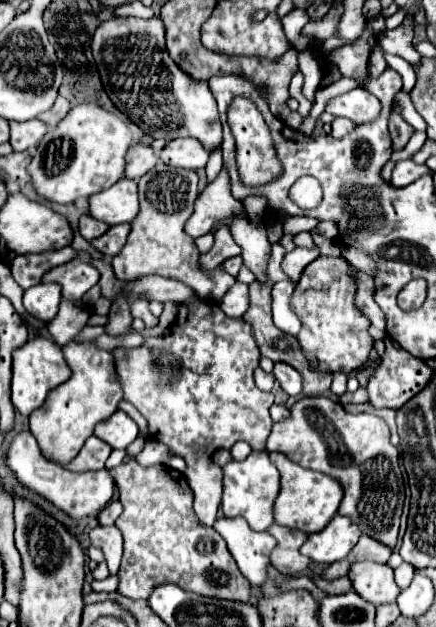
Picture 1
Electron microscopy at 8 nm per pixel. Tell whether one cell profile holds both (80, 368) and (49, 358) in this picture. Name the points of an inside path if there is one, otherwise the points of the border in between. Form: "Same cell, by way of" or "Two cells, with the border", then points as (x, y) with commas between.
Two cells, with the border (28, 418), (35, 409), (43, 406), (49, 391), (56, 389), (71, 377), (71, 369), (69, 369), (65, 361), (62, 346)

